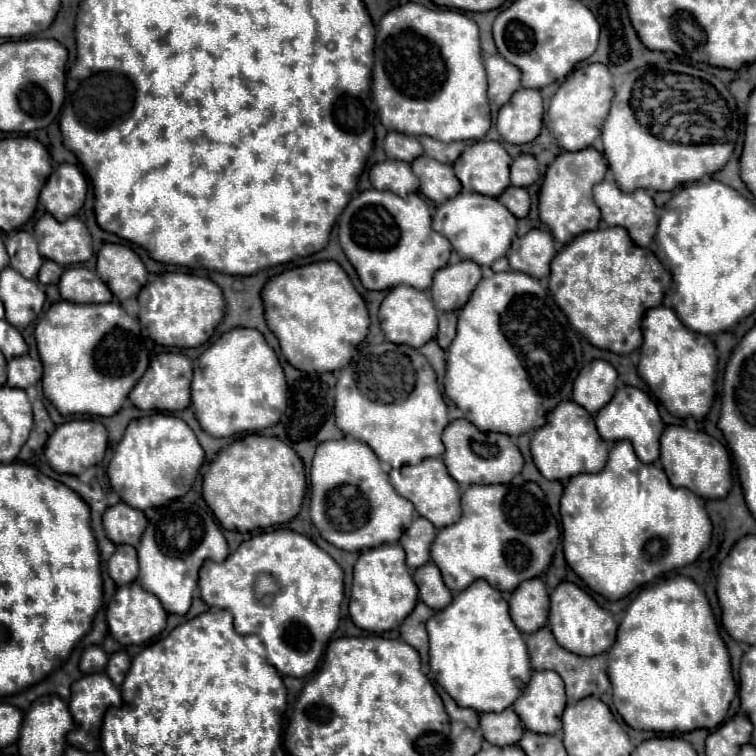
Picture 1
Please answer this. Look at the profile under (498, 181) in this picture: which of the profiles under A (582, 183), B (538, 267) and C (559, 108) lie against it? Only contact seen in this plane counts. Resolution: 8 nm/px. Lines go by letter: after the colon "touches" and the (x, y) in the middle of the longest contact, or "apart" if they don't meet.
A: apart
B: apart
C: apart

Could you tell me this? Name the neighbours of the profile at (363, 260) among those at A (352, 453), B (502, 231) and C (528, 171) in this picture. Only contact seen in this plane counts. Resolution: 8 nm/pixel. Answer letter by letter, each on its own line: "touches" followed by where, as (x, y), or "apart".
A: apart
B: touches (440, 233)
C: apart

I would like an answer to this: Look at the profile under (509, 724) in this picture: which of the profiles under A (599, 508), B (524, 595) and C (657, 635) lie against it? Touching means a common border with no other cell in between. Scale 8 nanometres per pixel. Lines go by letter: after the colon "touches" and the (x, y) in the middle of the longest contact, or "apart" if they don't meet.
A: apart
B: apart
C: apart

